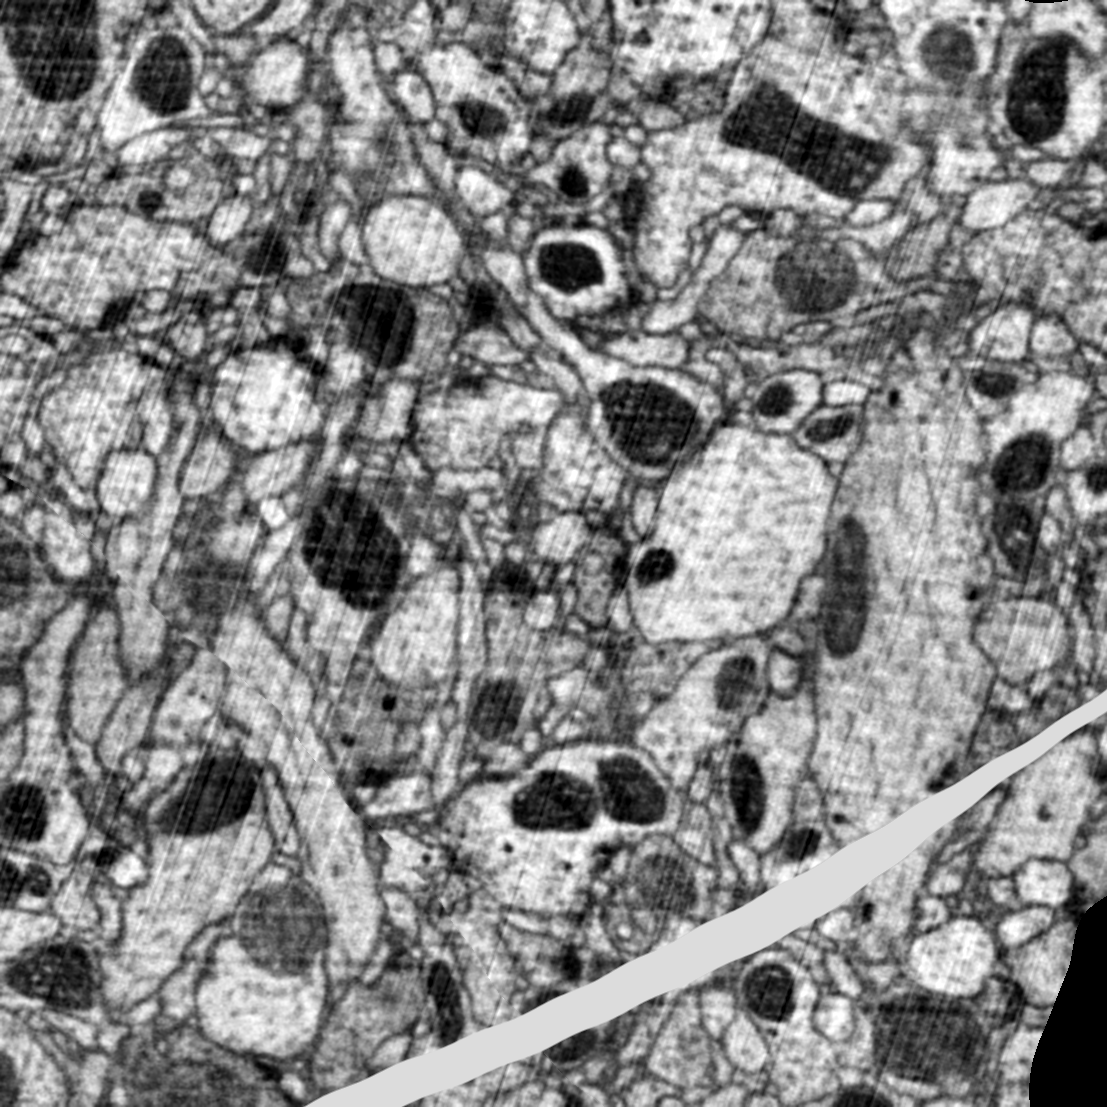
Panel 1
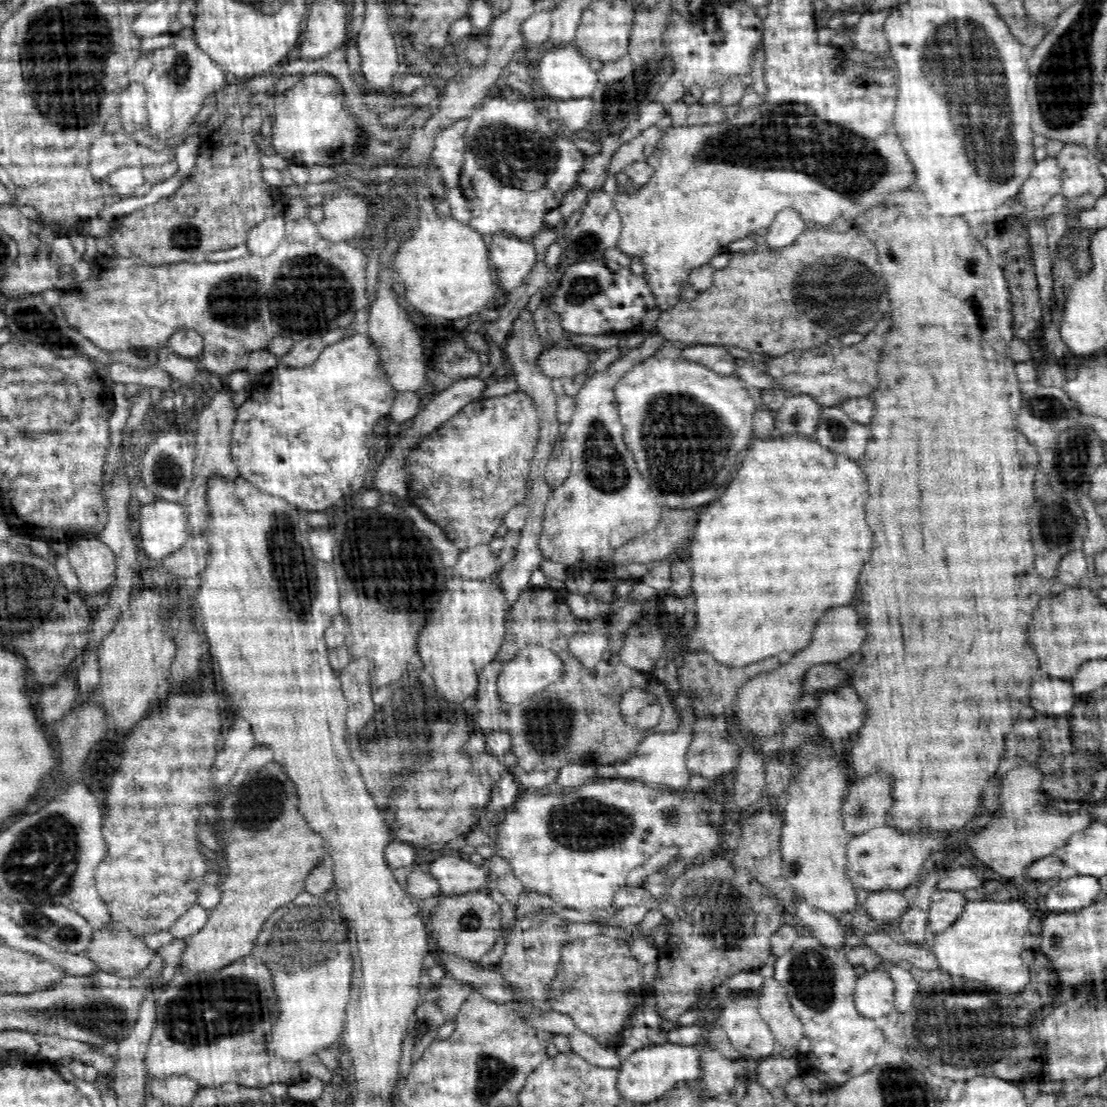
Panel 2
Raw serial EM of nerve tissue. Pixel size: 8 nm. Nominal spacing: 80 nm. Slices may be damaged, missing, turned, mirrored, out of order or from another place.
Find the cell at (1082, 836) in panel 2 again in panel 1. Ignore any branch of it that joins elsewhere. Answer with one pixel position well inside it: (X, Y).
(1048, 882)

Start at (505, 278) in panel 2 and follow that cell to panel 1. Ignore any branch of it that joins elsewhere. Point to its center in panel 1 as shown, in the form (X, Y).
(481, 193)

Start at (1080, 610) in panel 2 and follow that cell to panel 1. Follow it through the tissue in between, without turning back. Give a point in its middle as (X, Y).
(1023, 636)

